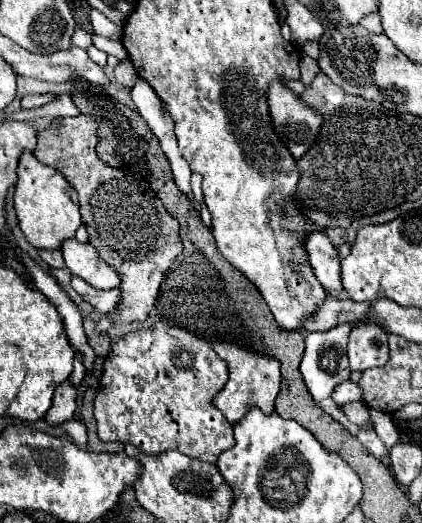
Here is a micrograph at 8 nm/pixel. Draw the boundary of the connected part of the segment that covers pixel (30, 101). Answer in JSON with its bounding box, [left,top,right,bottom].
[21,94,57,108]

